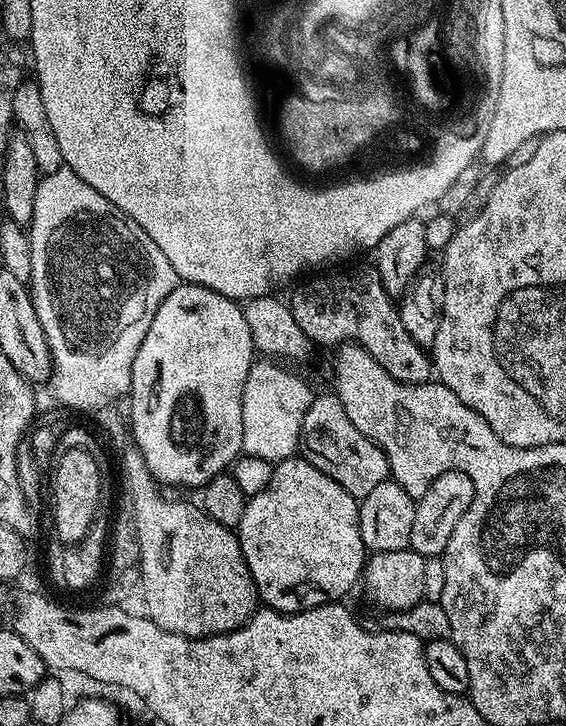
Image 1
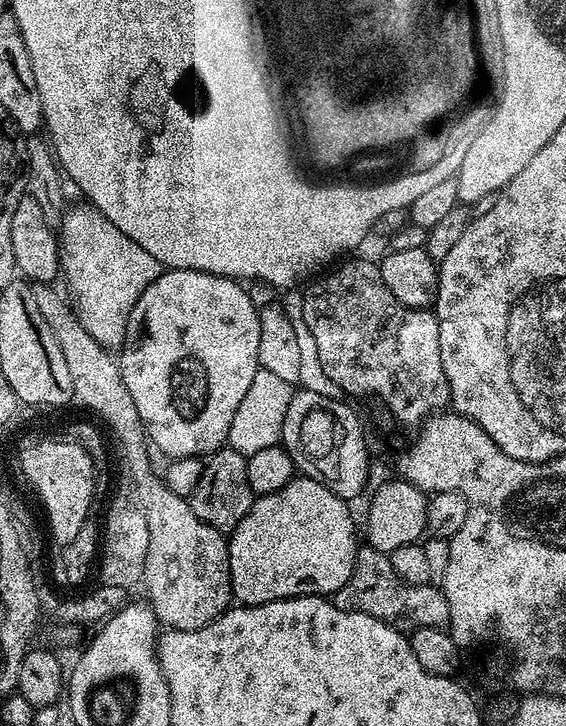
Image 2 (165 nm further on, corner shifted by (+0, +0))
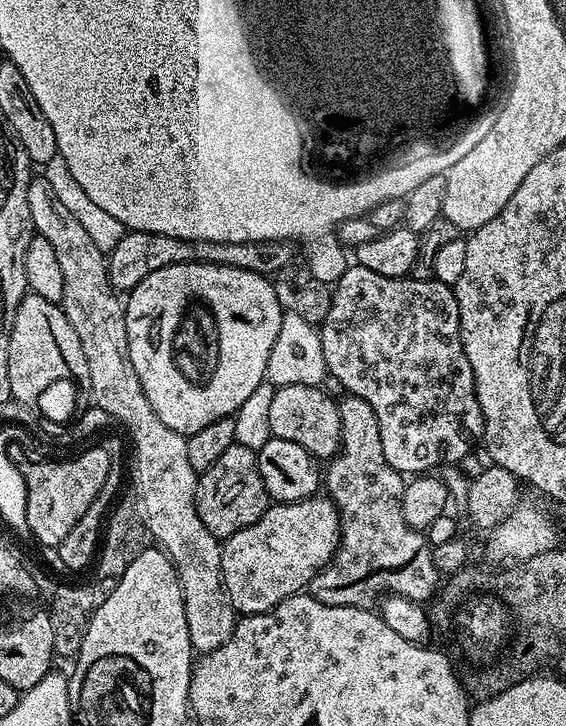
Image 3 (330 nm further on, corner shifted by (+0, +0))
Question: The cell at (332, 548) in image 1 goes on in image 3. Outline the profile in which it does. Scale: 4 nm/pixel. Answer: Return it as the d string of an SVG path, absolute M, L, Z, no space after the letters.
M327 495L307 496L305 500L289 504L273 503L254 522L254 526L246 526L238 530L238 534L223 541L220 550L220 573L224 579L224 592L228 601L237 613L253 616L259 612L269 612L278 606L287 596L303 593L313 578L320 573L325 564L332 561L336 547L340 541L340 515L336 505Z

